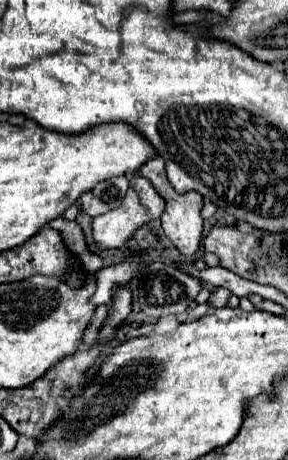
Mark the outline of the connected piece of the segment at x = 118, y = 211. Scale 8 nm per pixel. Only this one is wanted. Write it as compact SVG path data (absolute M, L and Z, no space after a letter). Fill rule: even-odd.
M135 174L135 176L131 178L131 182L129 182L129 190L127 190L125 202L123 202L119 208L115 208L115 210L111 210L111 212L107 212L107 214L101 214L101 216L97 216L97 218L93 218L93 240L95 240L95 242L99 244L99 248L103 248L103 250L121 248L127 240L133 238L133 234L135 234L141 226L145 226L147 222L159 218L159 216L163 214L163 208L165 208L165 200L155 192L153 184L151 184L147 178Z

